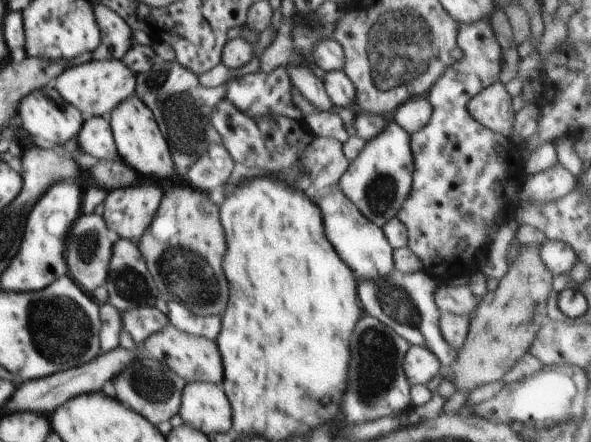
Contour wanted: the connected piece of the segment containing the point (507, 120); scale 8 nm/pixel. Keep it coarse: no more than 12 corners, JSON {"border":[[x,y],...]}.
{"border":[[498,81],[467,105],[484,127],[509,138],[513,97]]}

